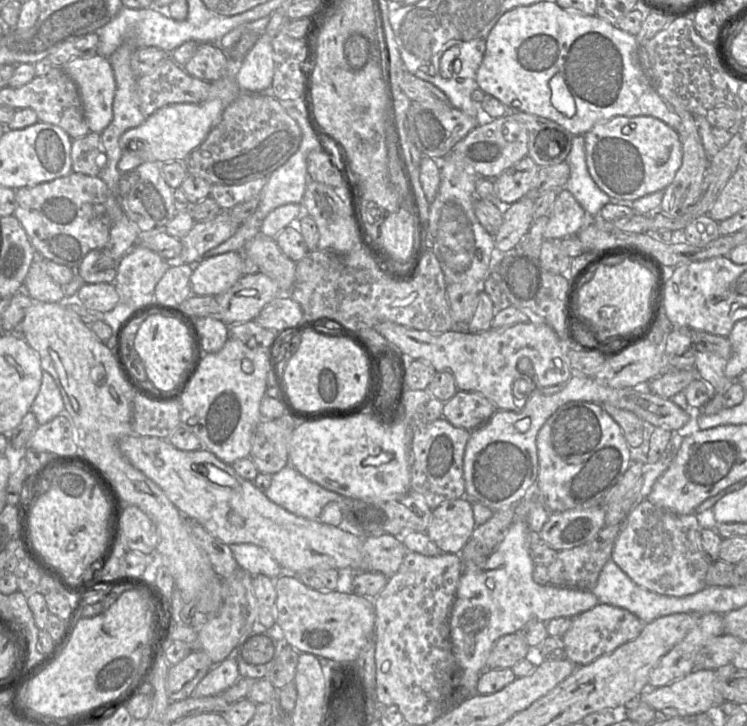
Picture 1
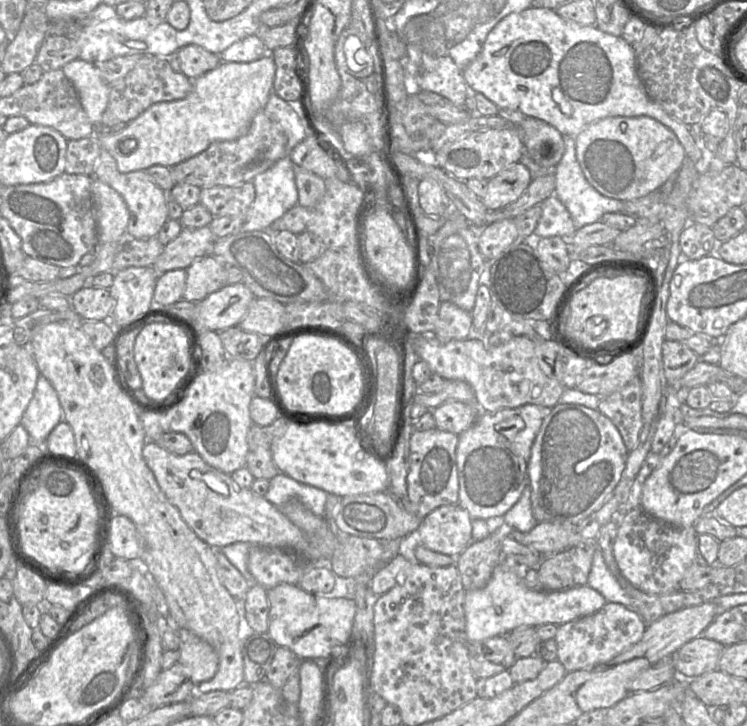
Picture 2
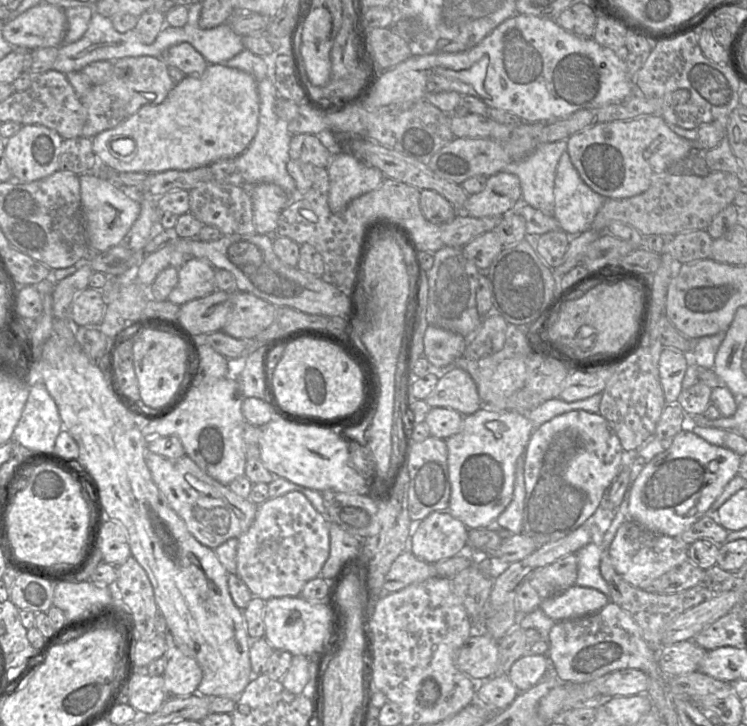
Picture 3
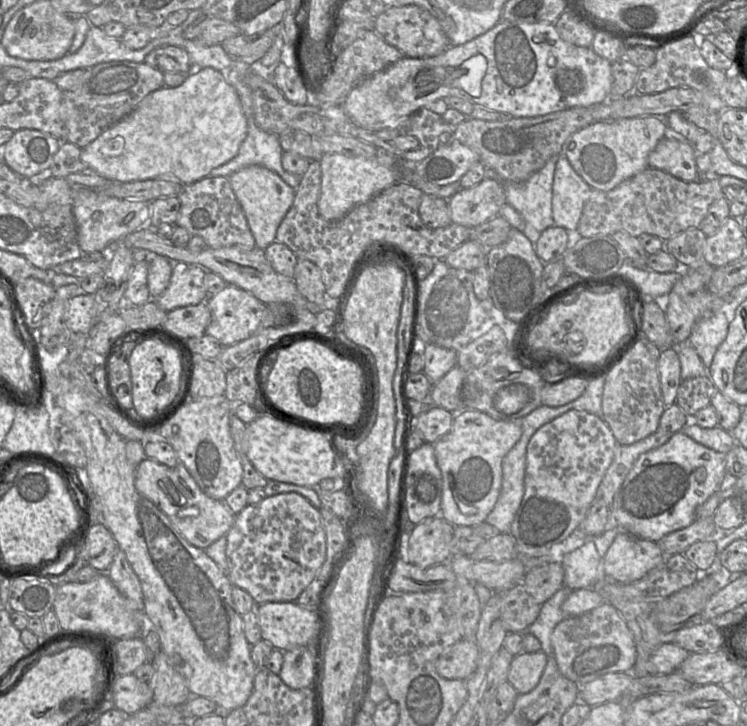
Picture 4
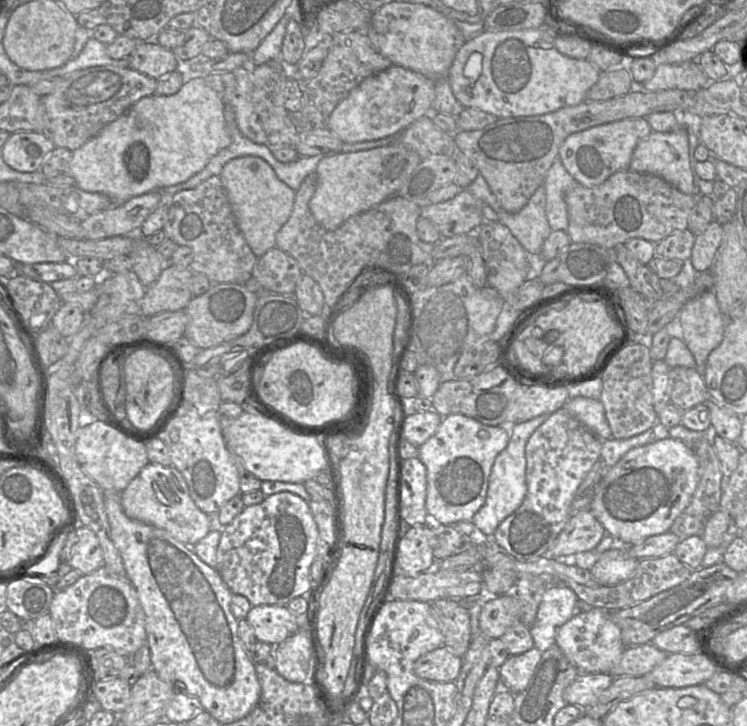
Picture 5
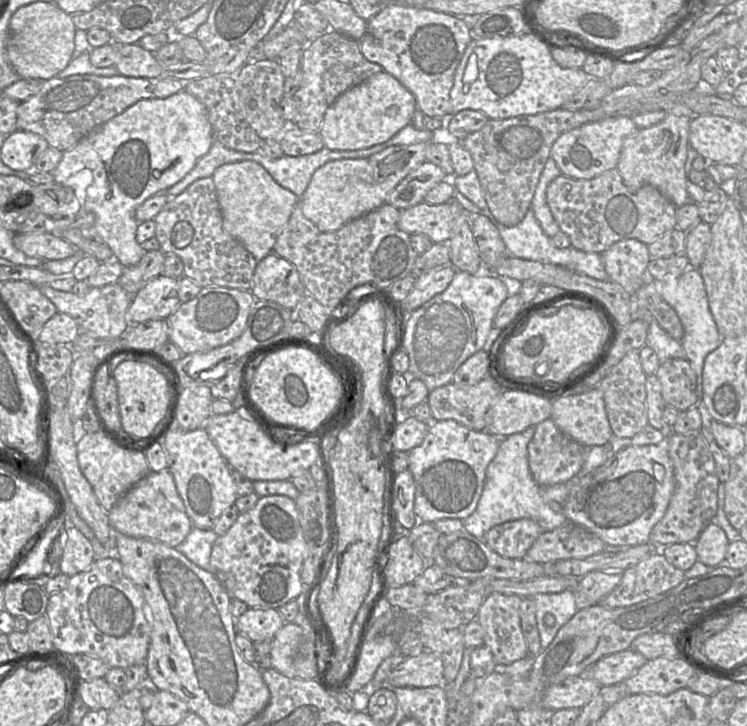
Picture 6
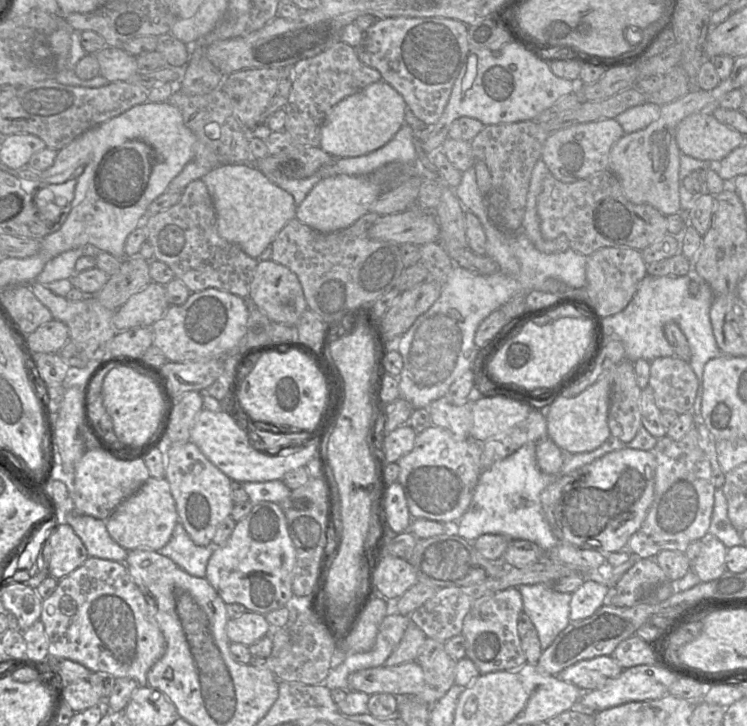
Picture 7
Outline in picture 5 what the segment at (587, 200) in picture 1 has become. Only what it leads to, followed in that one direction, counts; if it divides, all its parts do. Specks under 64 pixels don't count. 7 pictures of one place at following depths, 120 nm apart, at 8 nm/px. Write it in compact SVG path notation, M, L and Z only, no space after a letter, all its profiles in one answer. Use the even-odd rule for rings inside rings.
M557 157L548 170L543 186L546 192L546 216L552 231L567 232L569 226L565 194L578 182L569 174Z

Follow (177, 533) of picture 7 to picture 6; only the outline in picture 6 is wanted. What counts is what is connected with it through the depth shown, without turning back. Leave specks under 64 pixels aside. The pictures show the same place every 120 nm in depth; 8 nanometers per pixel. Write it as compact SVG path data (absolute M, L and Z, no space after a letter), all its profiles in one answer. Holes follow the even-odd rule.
M192 528L186 539L175 548L200 568L209 570L212 548L217 538L212 529Z

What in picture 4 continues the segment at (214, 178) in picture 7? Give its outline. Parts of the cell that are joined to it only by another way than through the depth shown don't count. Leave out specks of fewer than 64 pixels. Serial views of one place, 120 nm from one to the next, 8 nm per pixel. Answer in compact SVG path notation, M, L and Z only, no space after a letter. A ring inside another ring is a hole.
M260 165L244 167L228 178L246 216L256 246L265 250L276 240L277 229L294 201L295 189L274 171Z

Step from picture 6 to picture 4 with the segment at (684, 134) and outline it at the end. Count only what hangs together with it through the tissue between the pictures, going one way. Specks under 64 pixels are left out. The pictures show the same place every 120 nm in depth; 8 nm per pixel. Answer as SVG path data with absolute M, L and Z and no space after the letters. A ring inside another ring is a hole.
M664 137L649 154L648 166L665 171L686 182L697 180L695 147L676 139Z

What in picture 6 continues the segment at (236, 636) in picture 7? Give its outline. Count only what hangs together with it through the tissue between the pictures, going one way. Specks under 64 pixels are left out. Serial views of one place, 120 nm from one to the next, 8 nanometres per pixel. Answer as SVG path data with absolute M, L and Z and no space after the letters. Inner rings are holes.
M249 608L236 619L235 625L237 633L242 633L252 642L263 642L272 640L284 621L278 609Z

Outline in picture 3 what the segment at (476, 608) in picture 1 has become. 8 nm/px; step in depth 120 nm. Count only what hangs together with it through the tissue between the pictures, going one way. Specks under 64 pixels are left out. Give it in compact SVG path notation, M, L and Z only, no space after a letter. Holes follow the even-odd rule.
M574 584L564 592L543 599L539 608L554 621L581 618L600 611L610 599L601 591Z

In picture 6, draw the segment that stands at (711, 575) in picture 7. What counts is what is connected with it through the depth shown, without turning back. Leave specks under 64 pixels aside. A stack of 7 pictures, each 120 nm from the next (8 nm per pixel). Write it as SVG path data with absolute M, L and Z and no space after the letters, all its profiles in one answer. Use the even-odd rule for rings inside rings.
M710 522L694 542L698 560L710 567L717 567L725 562L729 540L724 530Z

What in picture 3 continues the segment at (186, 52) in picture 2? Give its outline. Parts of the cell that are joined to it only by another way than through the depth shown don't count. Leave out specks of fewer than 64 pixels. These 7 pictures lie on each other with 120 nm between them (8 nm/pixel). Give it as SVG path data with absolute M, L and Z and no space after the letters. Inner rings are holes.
M182 42L167 48L160 59L168 66L174 66L186 76L197 76L204 72L209 63L190 43Z

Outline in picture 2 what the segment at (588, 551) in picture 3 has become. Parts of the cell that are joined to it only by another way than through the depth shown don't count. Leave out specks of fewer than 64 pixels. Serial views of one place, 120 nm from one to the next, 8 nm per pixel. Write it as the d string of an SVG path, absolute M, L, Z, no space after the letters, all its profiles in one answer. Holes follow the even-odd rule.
M599 548L593 556L587 585L602 594L607 602L619 603L630 608L630 597L608 569Z

